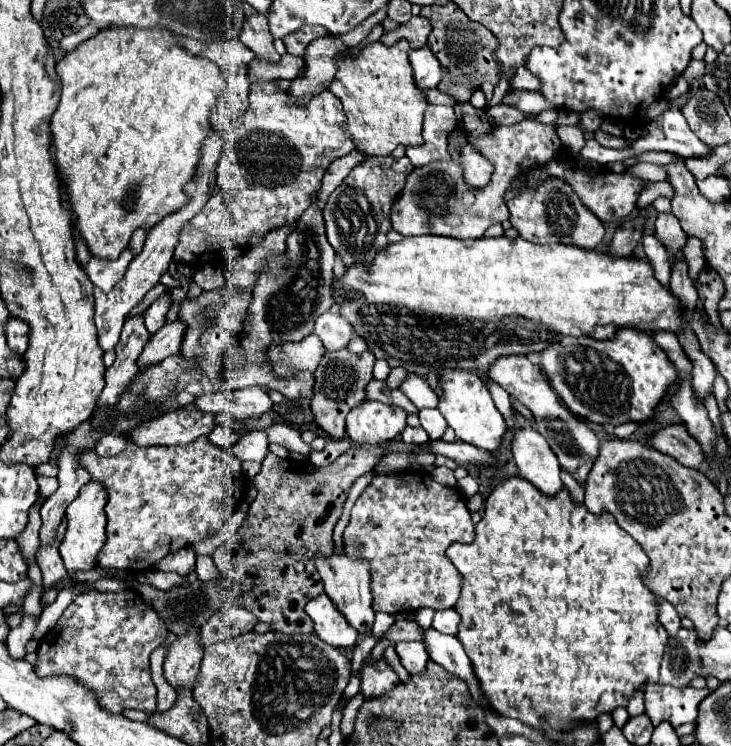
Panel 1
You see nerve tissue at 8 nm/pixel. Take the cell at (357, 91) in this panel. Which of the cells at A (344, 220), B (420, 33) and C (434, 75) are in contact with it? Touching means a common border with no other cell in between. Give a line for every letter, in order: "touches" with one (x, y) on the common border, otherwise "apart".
A: touches (380, 155)
B: touches (396, 42)
C: touches (413, 73)

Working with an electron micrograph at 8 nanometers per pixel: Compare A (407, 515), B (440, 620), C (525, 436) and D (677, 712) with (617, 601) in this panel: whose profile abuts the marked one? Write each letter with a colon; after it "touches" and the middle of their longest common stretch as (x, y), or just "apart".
A: touches (453, 564)
B: touches (458, 621)
C: touches (537, 488)
D: touches (649, 683)

